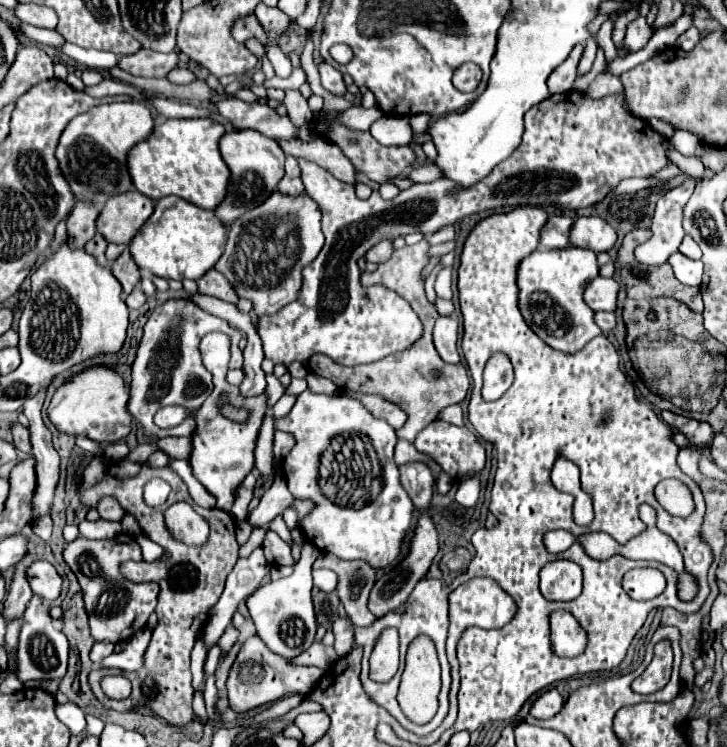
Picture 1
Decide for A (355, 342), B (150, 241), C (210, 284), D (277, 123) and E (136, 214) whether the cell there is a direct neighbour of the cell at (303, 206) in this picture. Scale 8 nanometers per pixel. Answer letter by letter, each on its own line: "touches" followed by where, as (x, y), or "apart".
A: touches (309, 262)
B: touches (223, 247)
C: touches (228, 281)
D: apart
E: apart

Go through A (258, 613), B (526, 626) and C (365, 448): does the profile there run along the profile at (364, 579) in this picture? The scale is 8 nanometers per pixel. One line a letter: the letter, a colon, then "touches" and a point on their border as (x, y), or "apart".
A: touches (314, 561)
B: touches (365, 626)
C: touches (352, 559)

